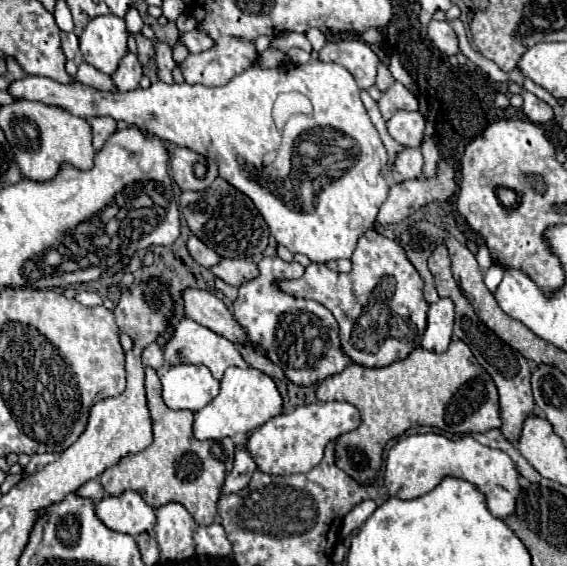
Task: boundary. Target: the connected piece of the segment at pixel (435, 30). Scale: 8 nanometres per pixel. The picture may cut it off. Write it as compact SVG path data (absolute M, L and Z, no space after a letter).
M432 19L428 24L427 37L444 55L456 55L458 53L456 35L447 21Z

